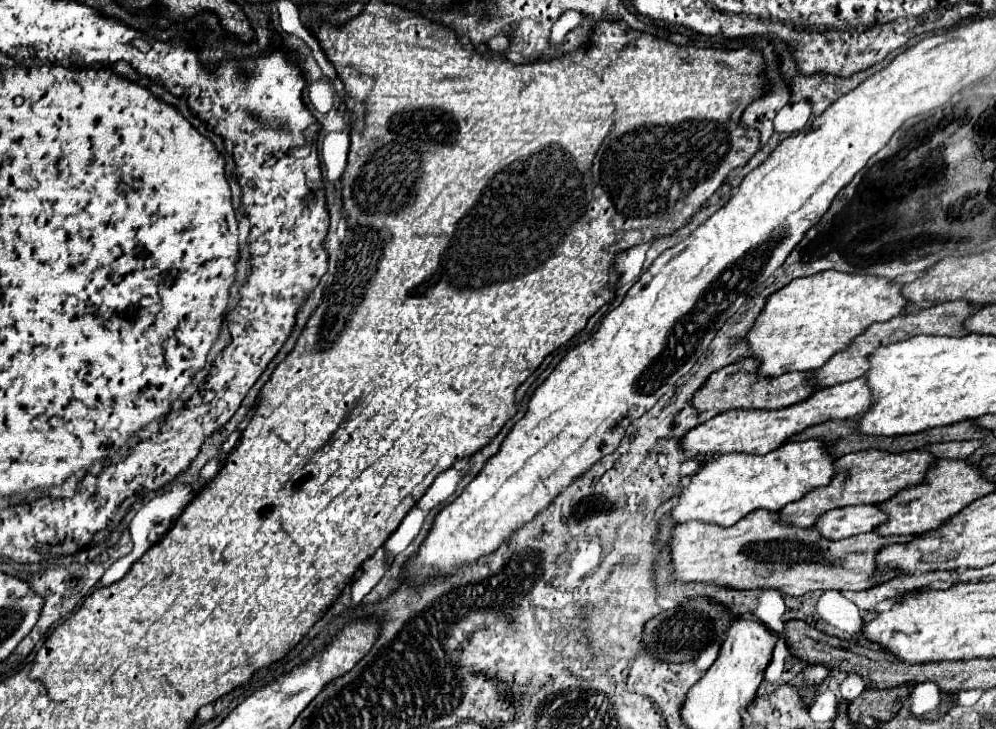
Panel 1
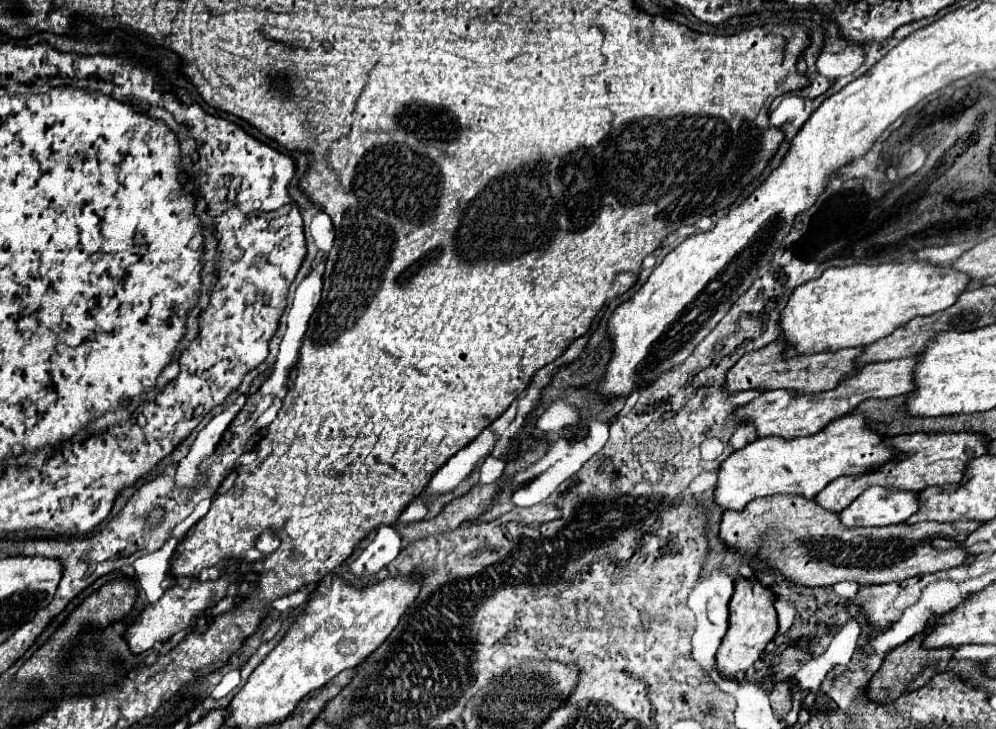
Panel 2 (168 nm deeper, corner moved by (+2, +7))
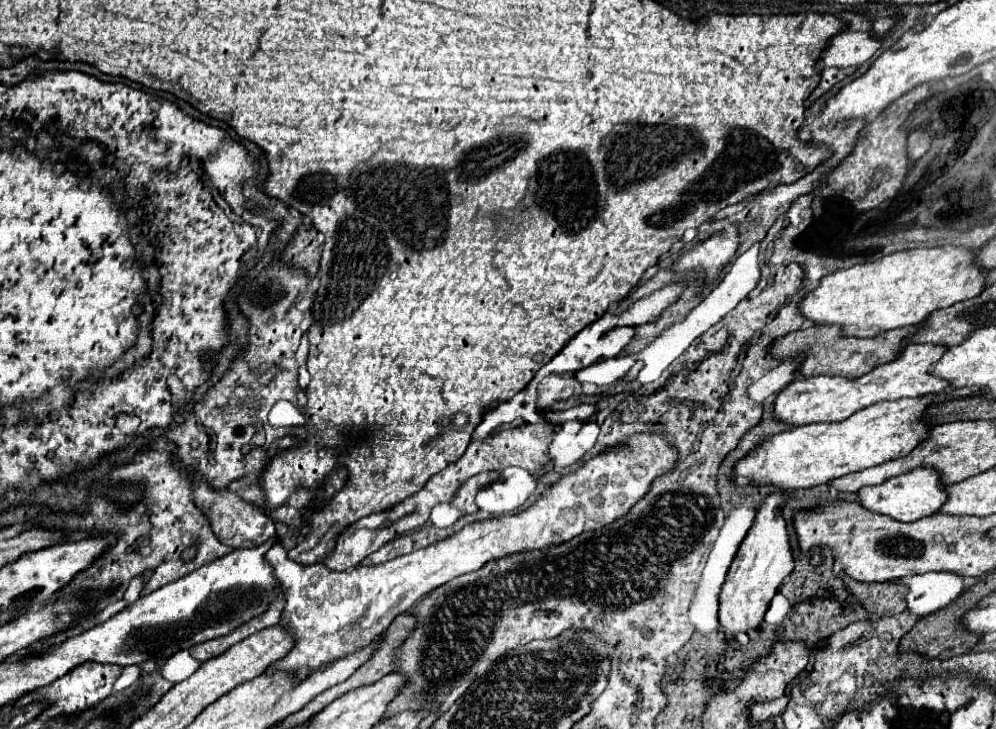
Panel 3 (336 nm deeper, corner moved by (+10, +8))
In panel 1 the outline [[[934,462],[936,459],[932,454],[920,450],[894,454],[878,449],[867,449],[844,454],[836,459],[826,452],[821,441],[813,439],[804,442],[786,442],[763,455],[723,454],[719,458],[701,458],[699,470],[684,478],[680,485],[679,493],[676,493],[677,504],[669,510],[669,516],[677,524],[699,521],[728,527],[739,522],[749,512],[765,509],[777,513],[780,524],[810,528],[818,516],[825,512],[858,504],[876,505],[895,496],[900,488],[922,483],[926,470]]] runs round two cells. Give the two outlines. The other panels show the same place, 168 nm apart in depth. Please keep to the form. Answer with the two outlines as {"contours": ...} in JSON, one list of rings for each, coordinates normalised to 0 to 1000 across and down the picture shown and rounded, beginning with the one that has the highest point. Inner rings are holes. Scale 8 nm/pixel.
{"contours":[[[[816,602],[789,606],[766,624],[726,623],[722,628],[704,628],[702,645],[687,656],[683,665],[680,691],[672,700],[672,708],[680,719],[702,715],[731,723],[761,698],[779,704],[789,691],[804,684],[810,674],[832,664],[838,630],[824,605]]],[[[870,616],[847,623],[838,630],[837,649],[832,664],[816,669],[810,674],[804,684],[783,697],[779,702],[781,715],[786,720],[813,724],[821,708],[839,697],[861,691],[880,693],[899,680],[904,669],[926,663],[930,645],[938,634],[940,630],[936,623],[924,617],[898,623],[882,616]]]]}

